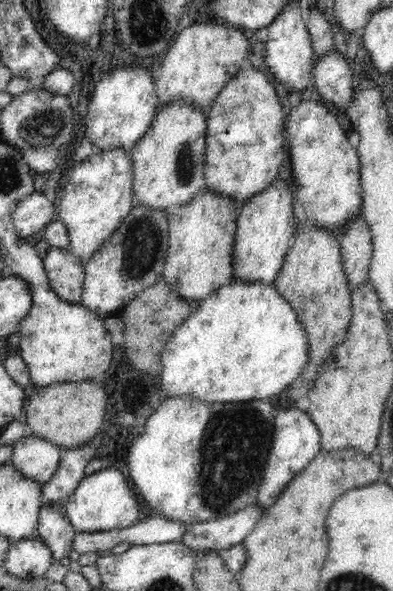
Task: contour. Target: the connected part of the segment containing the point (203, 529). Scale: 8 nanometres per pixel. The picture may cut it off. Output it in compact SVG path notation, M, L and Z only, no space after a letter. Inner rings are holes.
M253 504L215 521L191 523L180 541L194 552L218 552L242 542L264 514L263 509Z

